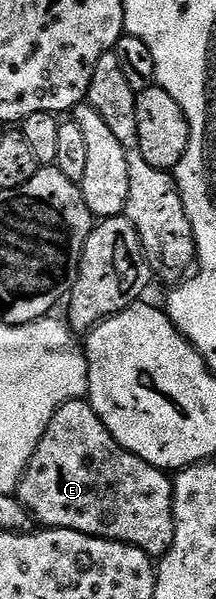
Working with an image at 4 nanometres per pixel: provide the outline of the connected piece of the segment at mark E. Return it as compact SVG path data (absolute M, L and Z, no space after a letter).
M86 399L70 400L53 414L29 466L23 472L17 498L39 520L44 529L64 528L102 540L116 540L137 546L146 556L162 558L169 551L175 533L175 515L171 497L172 477L161 468L137 458L109 434Z

